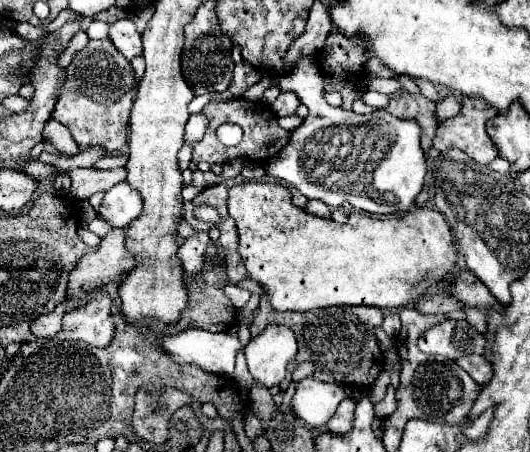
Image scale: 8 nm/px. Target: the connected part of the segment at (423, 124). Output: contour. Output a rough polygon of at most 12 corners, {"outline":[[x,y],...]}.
{"outline":[[400,92],[386,110],[416,120],[422,150],[432,148],[438,128],[436,104],[422,94]]}

